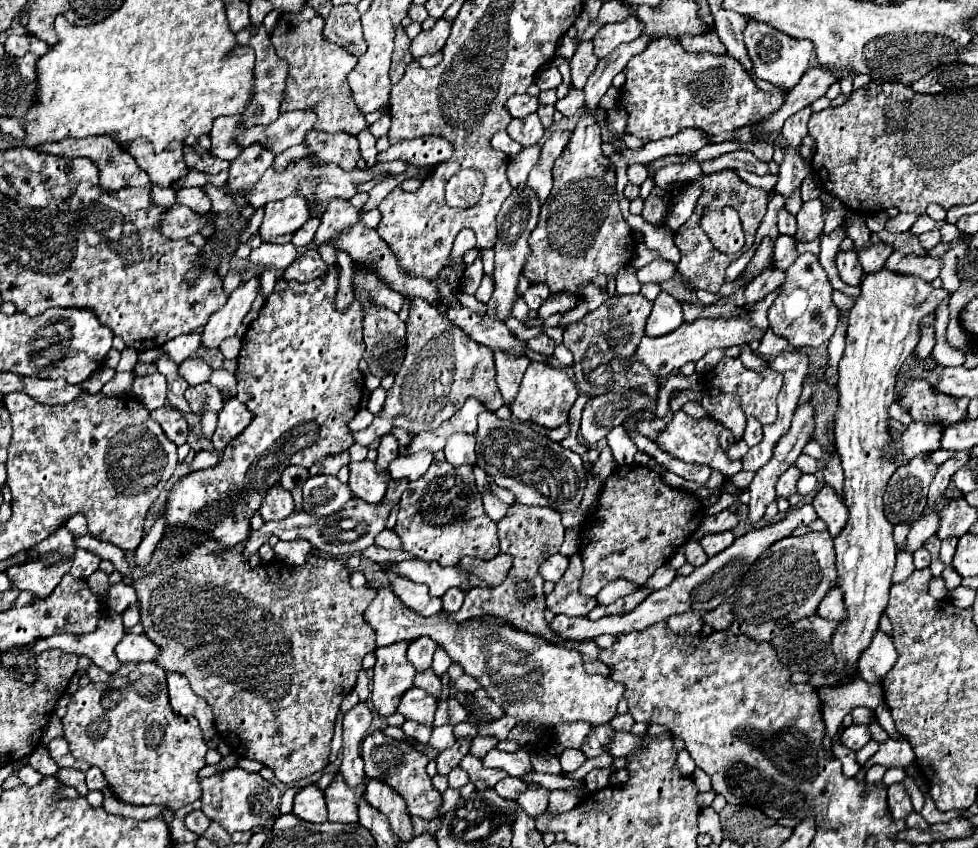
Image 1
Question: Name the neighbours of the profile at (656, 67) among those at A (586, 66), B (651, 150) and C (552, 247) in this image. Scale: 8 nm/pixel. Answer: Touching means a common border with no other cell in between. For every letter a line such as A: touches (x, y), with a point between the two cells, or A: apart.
A: apart
B: touches (682, 129)
C: touches (636, 55)

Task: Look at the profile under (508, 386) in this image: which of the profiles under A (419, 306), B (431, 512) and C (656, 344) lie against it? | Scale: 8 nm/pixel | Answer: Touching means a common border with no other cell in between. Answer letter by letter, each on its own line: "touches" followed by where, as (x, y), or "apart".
A: touches (495, 379)
B: apart
C: apart

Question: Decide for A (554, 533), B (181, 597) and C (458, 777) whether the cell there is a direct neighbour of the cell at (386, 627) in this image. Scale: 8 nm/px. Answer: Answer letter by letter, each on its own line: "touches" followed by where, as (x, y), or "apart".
A: touches (531, 633)
B: touches (367, 622)
C: apart

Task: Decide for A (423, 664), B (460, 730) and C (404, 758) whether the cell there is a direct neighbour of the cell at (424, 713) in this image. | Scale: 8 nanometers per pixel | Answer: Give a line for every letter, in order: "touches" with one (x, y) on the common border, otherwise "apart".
A: apart
B: apart
C: apart

